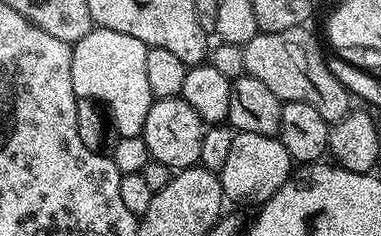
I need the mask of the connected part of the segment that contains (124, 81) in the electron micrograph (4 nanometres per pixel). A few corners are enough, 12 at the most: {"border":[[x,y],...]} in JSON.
{"border":[[97,27],[72,45],[81,100],[117,137],[139,136],[154,99],[148,45]]}

